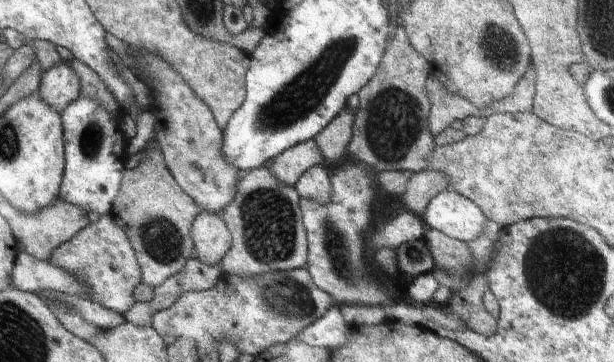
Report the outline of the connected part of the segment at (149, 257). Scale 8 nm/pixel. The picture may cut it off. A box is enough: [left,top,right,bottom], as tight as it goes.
[109,145,202,288]

